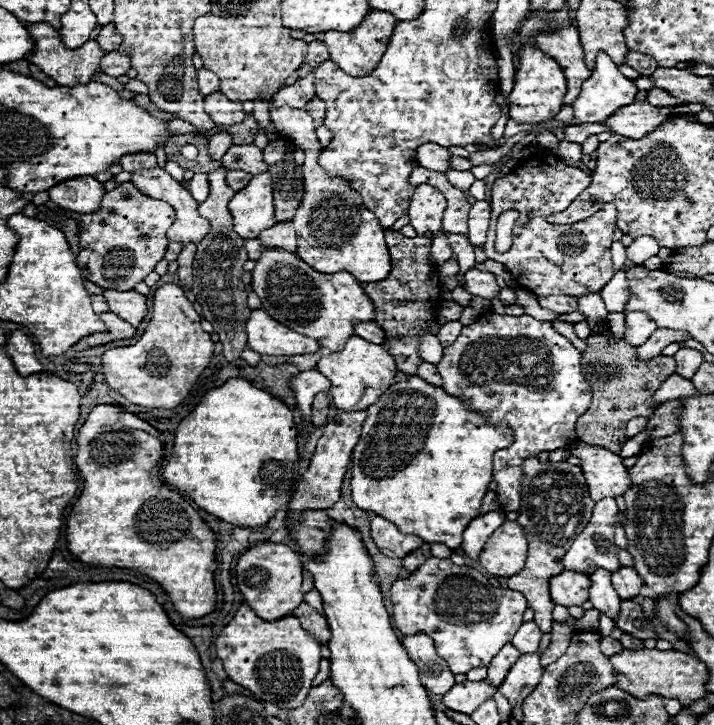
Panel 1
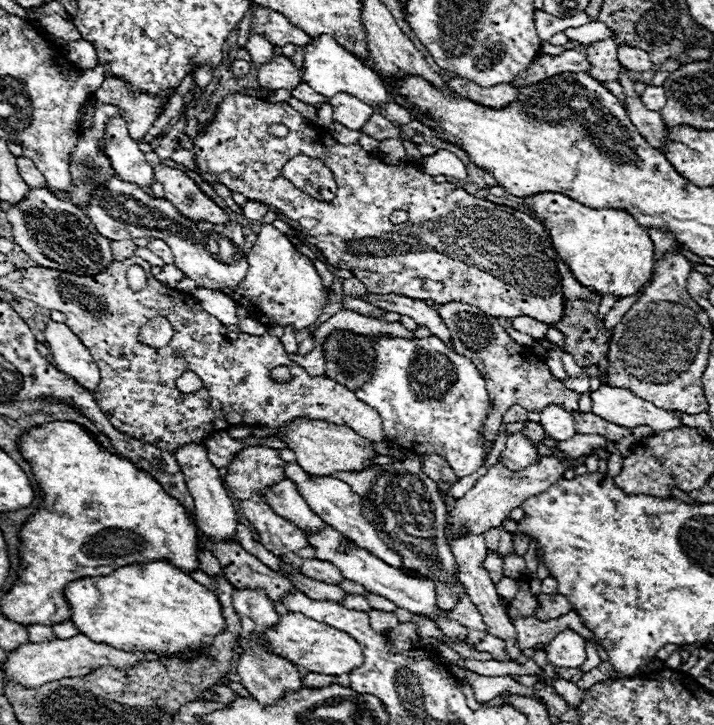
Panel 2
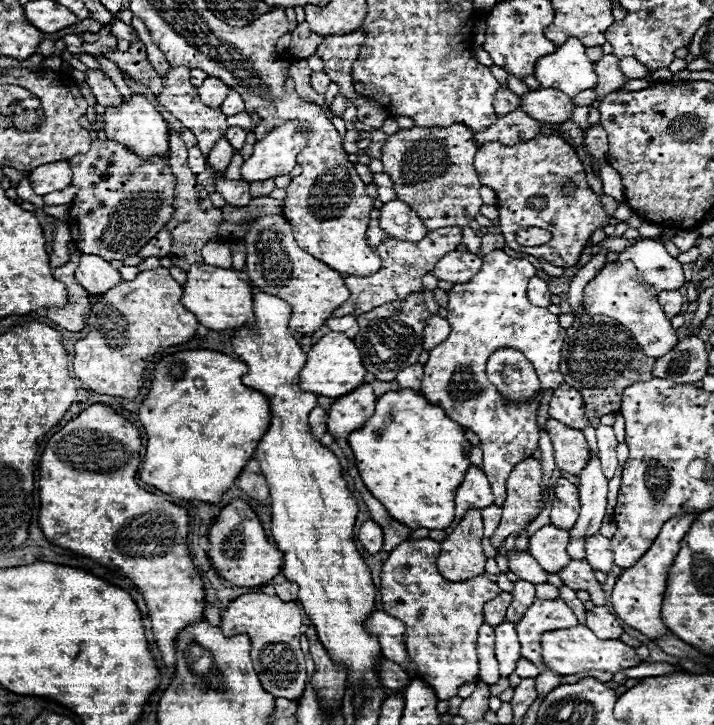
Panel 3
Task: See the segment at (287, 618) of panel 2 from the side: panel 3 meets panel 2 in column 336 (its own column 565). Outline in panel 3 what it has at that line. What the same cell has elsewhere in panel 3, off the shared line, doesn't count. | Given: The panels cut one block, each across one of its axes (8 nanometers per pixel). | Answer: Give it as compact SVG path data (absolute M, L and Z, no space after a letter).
M578 624L576 628L568 630L552 630L542 636L542 656L546 666L560 674L560 676L570 676L586 670L602 670L602 672L622 672L626 668L638 666L644 660L636 654L632 646L626 646L620 640L600 640L592 634L590 628Z

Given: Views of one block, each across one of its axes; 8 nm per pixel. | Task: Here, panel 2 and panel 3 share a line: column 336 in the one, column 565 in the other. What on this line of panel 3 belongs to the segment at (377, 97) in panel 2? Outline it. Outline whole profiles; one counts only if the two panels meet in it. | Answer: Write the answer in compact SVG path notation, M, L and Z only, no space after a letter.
M568 38L556 52L542 56L536 62L534 76L544 88L568 92L568 96L590 90L598 82L594 62L586 56L586 46L578 38Z

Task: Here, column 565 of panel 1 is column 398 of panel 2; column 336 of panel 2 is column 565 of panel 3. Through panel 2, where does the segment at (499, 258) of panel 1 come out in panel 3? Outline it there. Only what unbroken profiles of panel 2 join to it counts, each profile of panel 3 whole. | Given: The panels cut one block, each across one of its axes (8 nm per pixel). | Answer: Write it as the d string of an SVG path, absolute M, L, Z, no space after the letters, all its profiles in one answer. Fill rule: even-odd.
M558 134L536 136L514 146L504 146L498 142L484 144L476 152L474 168L480 184L492 188L500 200L500 228L506 244L512 250L536 256L538 260L546 260L560 268L576 266L592 232L604 228L610 220L600 196L594 194L586 182L576 150ZM568 182L576 184L574 192L564 192L562 186ZM528 226L550 230L552 238L542 246L520 246L514 236L520 228Z

